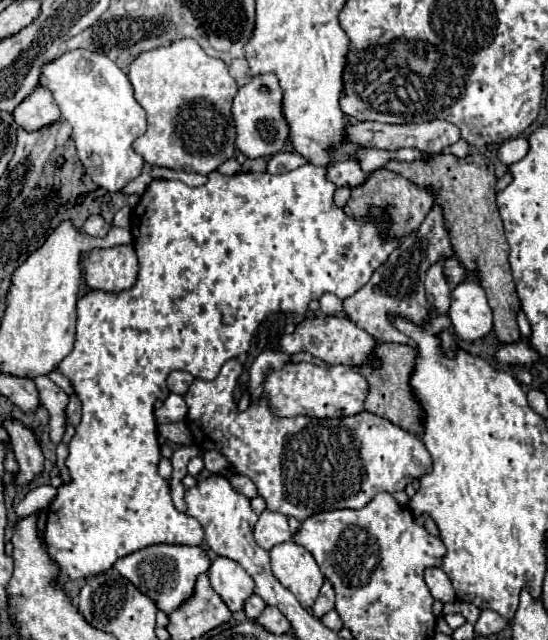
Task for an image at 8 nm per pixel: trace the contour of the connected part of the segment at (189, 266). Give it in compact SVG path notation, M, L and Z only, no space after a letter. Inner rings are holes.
M301 165L293 171L281 173L281 175L271 175L271 173L235 173L235 175L223 175L219 171L211 171L207 175L207 183L201 187L187 187L183 181L173 181L173 179L153 179L143 193L141 201L133 209L133 219L131 219L131 233L133 237L133 247L138 257L139 273L137 283L121 293L107 293L107 291L89 291L77 301L77 331L75 331L75 347L73 351L59 363L57 371L67 377L73 385L75 395L81 401L83 415L81 423L75 427L75 435L69 443L69 457L67 457L67 467L71 469L71 483L61 485L57 493L57 501L49 505L49 519L45 527L45 543L47 549L51 551L51 559L59 565L61 573L65 573L69 579L85 579L91 575L99 575L107 569L113 567L113 563L133 551L145 549L149 545L157 543L169 543L169 545L201 545L203 543L203 527L197 523L197 519L187 517L185 513L177 511L171 493L169 493L169 483L157 473L157 465L161 459L159 451L159 441L157 441L157 423L153 415L153 405L155 401L167 397L167 377L171 371L185 369L193 377L199 379L215 379L221 365L227 359L239 357L241 353L249 351L249 343L259 327L259 323L277 311L287 311L287 313L305 313L307 305L311 299L319 299L323 293L335 293L337 297L345 299L353 295L357 289L361 289L373 275L373 271L387 261L391 251L399 247L399 239L383 239L381 237L381 227L379 227L379 217L385 213L383 209L373 209L371 217L375 221L357 221L351 219L343 213L341 207L333 203L333 193L335 185L329 183L327 179L327 169L317 167L317 165Z

